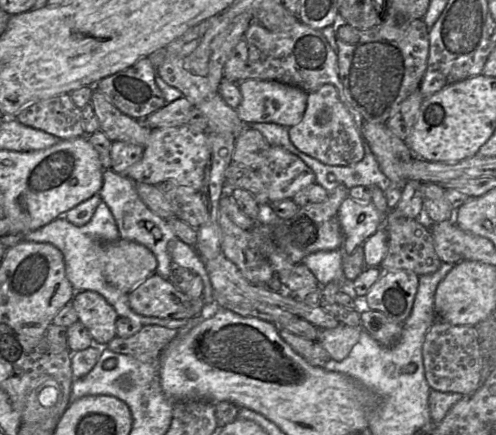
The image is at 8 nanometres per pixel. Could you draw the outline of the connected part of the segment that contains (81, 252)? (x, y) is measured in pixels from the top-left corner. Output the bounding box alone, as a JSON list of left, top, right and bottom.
[21,202,203,334]

